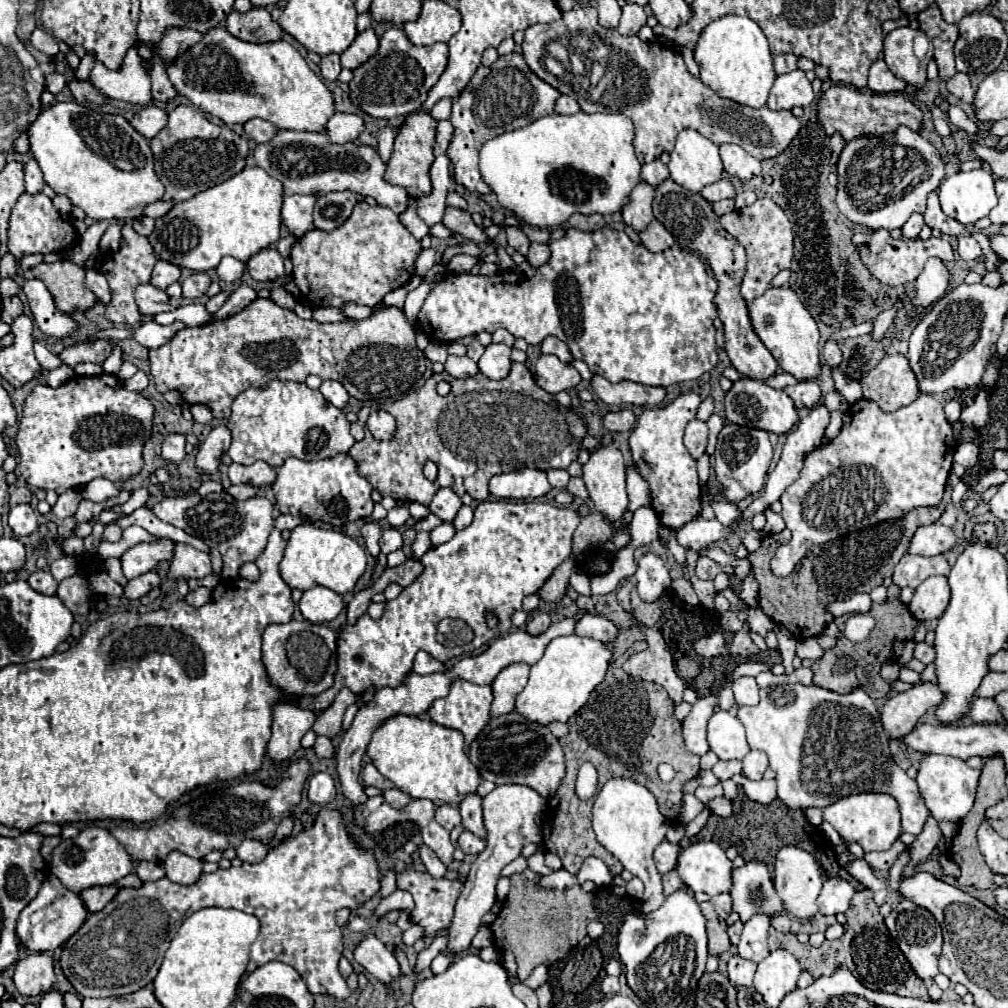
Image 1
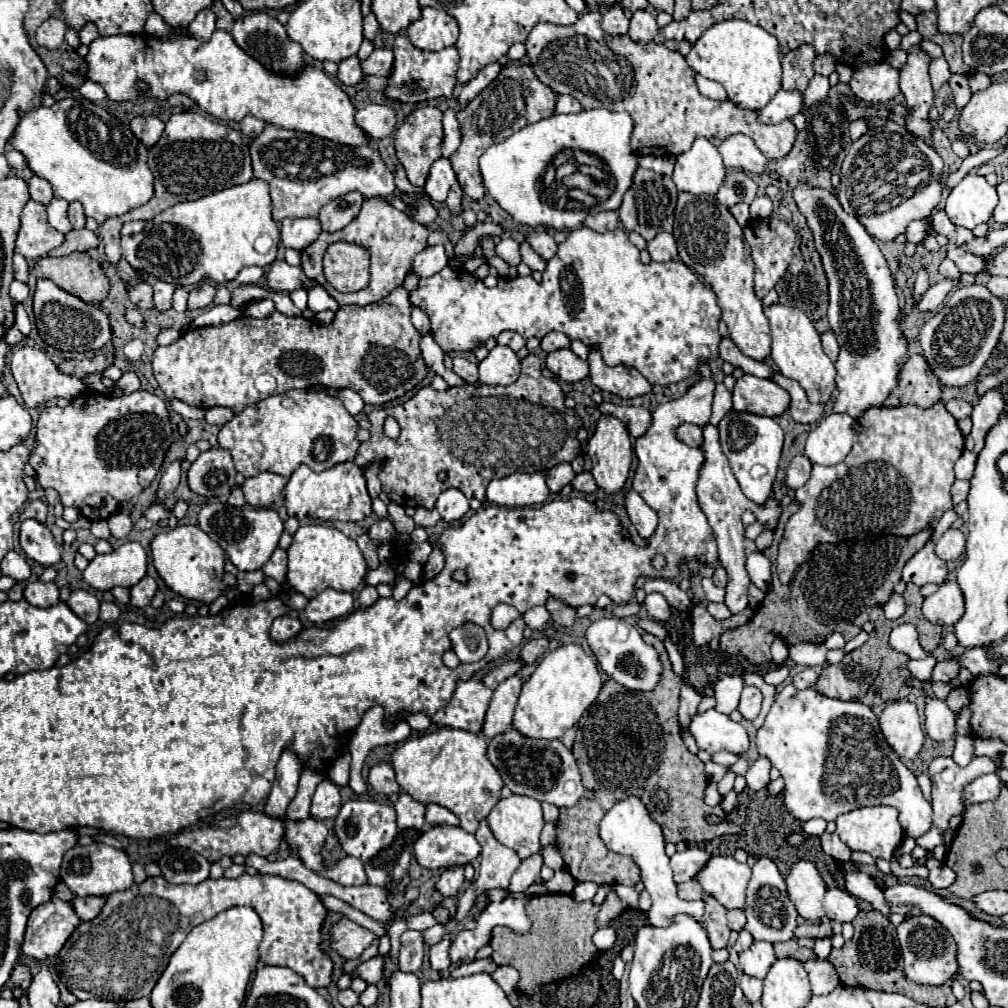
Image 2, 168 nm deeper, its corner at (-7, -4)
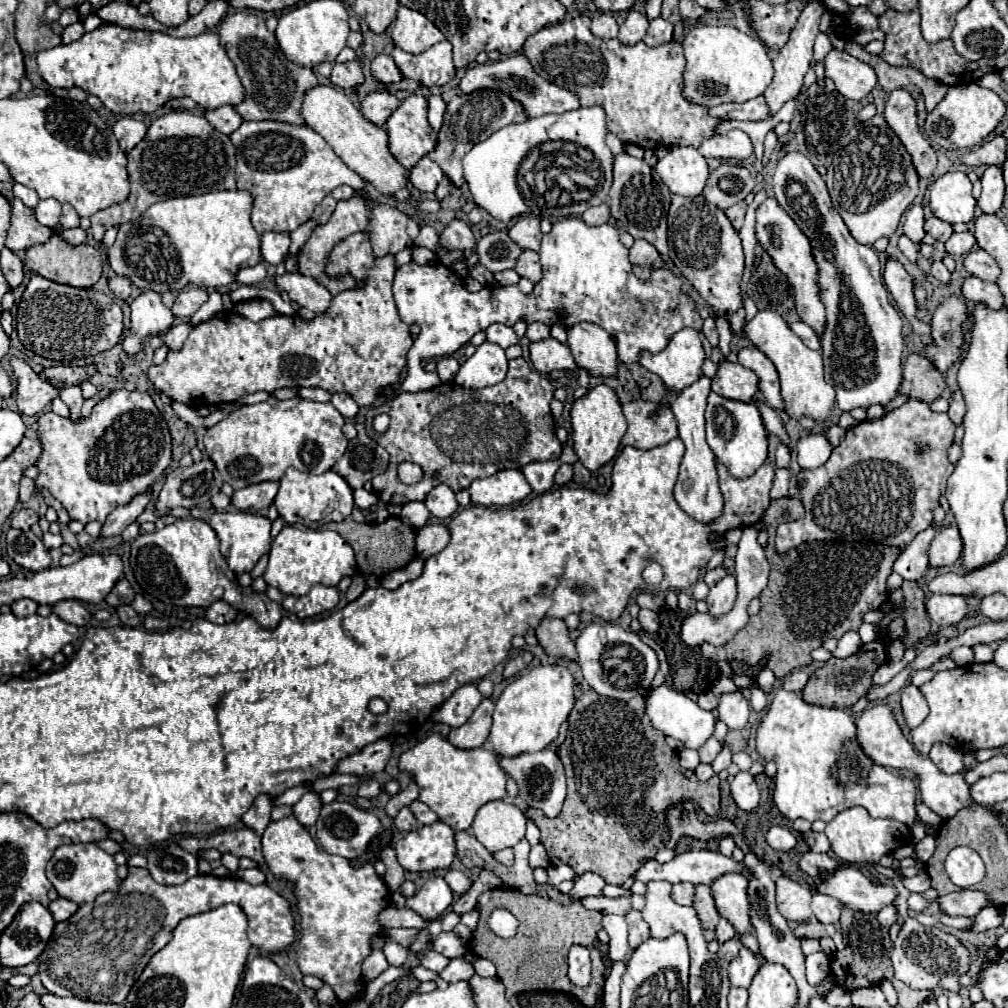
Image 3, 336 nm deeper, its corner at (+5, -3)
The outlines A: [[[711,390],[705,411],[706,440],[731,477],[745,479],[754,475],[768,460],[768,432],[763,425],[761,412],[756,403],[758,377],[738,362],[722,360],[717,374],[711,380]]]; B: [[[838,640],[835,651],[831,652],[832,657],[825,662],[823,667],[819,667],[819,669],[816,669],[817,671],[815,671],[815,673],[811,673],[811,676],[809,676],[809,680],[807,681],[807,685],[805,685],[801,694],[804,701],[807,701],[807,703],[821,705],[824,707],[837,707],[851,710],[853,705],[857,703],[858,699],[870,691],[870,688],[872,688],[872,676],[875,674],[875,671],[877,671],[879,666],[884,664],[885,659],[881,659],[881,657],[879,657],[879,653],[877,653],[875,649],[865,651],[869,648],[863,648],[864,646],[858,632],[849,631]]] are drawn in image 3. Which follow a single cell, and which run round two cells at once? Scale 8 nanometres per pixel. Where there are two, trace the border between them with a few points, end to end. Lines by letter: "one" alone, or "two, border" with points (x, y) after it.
A: two, border (712, 392), (733, 400), (753, 403)
B: two, border (863, 648), (843, 658), (832, 656)

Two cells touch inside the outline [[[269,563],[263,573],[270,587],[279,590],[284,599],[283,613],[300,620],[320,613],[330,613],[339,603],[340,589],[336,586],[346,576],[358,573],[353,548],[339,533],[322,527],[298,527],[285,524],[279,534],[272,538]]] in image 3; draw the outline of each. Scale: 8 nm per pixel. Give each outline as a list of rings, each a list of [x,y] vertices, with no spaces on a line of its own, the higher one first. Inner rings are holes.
[[[285,524],[279,534],[272,538],[269,563],[263,573],[270,587],[275,587],[284,596],[301,597],[309,593],[313,585],[335,587],[346,576],[358,573],[353,548],[339,533],[322,527],[298,527]]]
[[[313,585],[309,593],[301,597],[284,596],[283,613],[300,620],[313,618],[325,611],[330,613],[340,601],[339,594],[340,589],[337,586]]]

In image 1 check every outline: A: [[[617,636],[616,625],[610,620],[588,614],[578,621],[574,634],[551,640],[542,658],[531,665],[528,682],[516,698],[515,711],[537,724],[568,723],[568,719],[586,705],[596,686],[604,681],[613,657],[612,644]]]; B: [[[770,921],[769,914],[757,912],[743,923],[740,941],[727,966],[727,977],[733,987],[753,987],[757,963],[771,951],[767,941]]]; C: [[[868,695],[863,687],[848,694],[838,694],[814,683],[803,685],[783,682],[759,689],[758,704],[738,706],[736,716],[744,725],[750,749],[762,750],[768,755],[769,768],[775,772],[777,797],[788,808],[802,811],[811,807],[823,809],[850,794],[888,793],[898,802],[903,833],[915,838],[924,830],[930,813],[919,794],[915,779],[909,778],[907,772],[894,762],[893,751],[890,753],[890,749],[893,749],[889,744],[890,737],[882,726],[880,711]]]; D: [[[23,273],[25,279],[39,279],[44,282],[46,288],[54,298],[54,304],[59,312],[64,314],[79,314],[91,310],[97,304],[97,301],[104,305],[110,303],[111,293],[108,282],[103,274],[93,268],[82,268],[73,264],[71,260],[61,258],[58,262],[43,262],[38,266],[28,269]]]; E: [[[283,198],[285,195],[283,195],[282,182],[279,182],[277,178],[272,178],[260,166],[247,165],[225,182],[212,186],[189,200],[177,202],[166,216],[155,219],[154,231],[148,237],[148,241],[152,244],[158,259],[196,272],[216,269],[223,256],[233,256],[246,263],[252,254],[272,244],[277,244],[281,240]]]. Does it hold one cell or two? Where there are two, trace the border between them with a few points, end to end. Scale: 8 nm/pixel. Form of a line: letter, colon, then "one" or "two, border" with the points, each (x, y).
A: two, border (575, 633), (593, 638), (611, 644)
B: two, border (734, 951), (745, 959), (757, 962)
C: one
D: two, border (85, 268), (83, 284), (97, 300)
E: one

